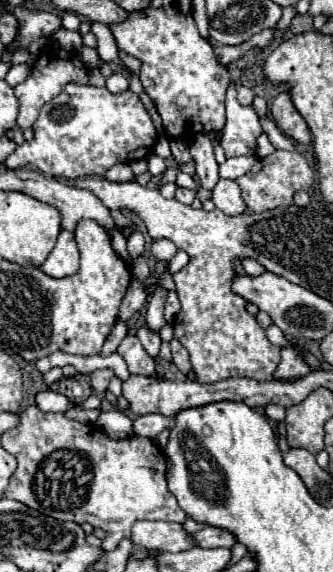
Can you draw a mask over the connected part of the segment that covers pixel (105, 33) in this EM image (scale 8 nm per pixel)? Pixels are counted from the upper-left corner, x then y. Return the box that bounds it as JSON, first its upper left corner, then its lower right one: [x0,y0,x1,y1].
[91,22,131,74]

